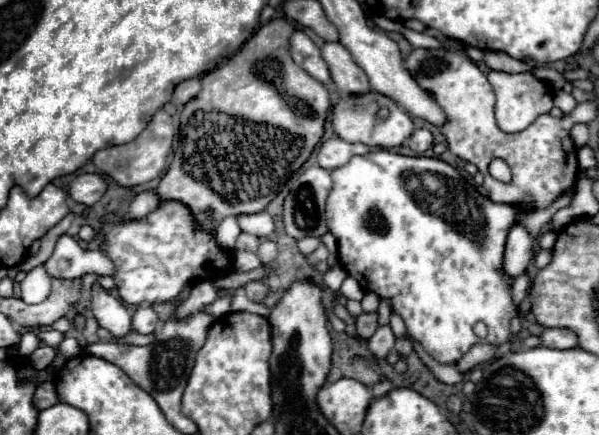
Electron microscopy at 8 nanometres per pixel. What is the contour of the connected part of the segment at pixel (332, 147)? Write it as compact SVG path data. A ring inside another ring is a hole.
M331 137L319 147L317 163L323 169L335 169L339 165L345 165L353 155L365 155L369 151L371 151L371 147L367 147L363 143L347 143L339 137Z

